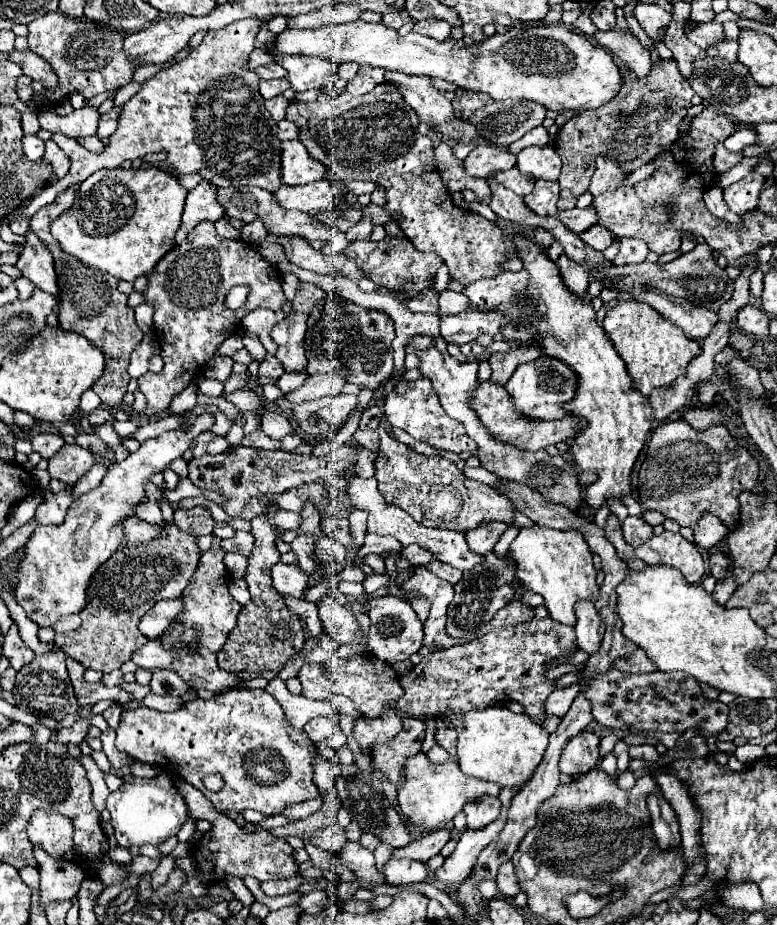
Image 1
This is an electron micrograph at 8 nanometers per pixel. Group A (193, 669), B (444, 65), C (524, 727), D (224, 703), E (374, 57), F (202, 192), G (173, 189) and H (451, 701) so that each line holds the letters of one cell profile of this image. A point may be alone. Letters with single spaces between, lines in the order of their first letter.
A
B E
C
D
F
G
H

